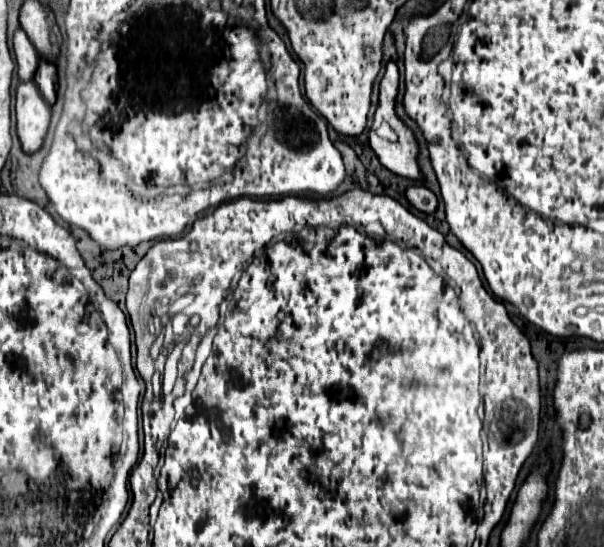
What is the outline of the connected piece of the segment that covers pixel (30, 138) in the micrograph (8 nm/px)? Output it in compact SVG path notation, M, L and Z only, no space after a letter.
M20 82L16 90L16 116L18 116L18 138L26 154L34 154L42 148L48 124L50 106L38 94L34 82Z

